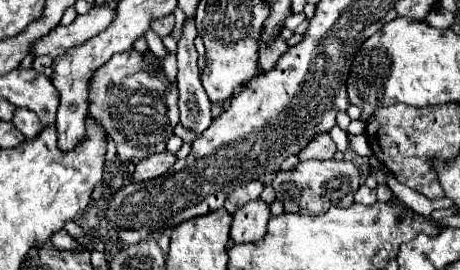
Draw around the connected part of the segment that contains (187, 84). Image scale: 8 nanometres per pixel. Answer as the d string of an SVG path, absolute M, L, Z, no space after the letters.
M189 20L183 26L183 38L177 44L177 62L179 62L179 74L177 74L177 88L179 88L179 114L181 124L201 134L211 124L211 102L205 94L205 88L201 84L199 66L197 66L197 50L193 46L193 38L197 36L195 22Z

